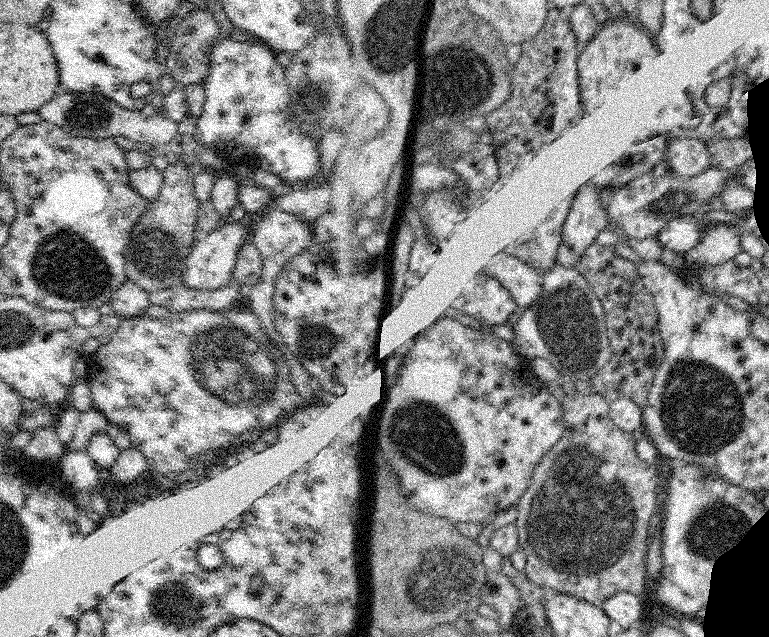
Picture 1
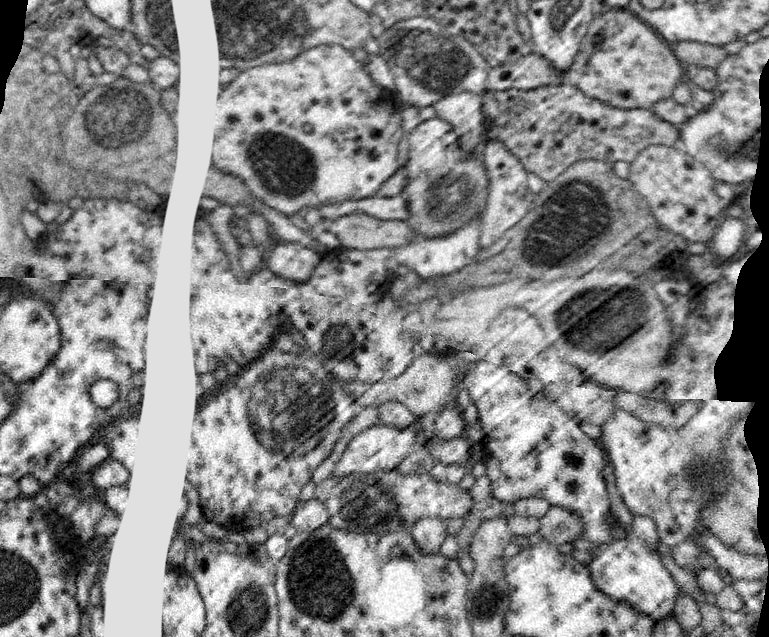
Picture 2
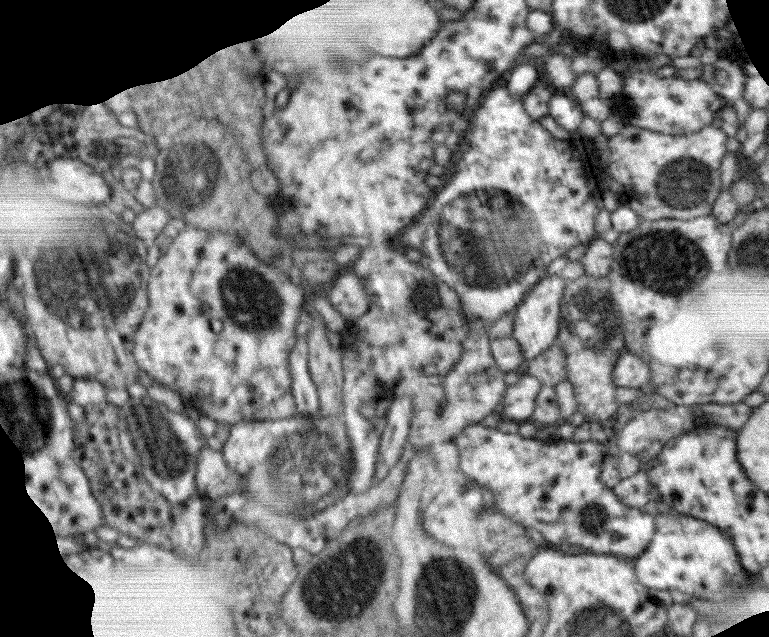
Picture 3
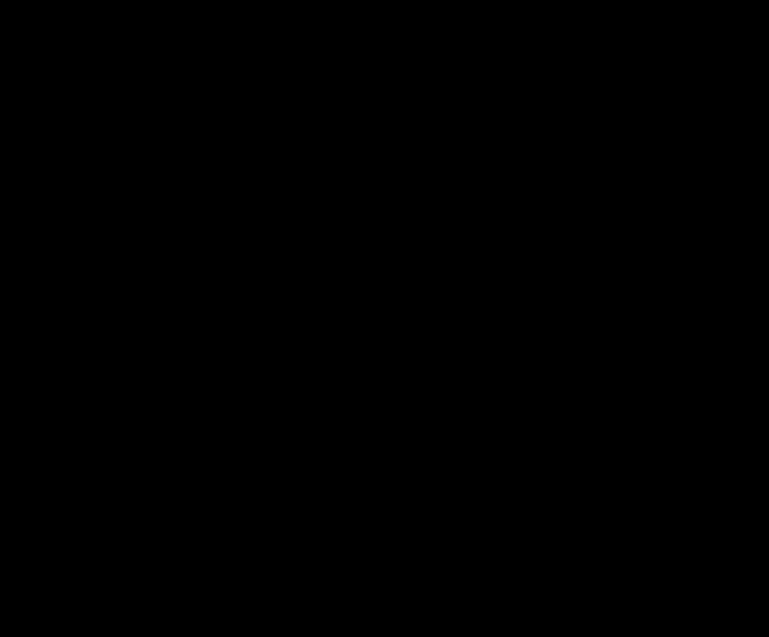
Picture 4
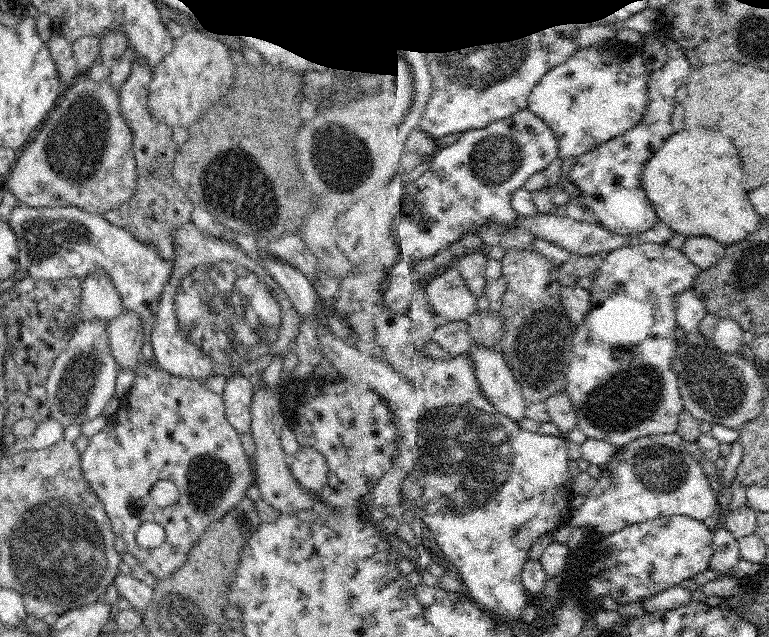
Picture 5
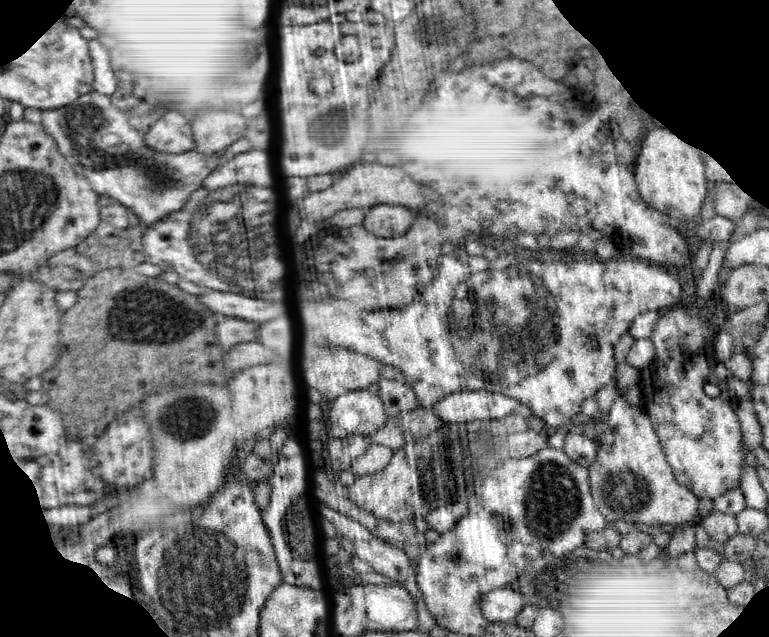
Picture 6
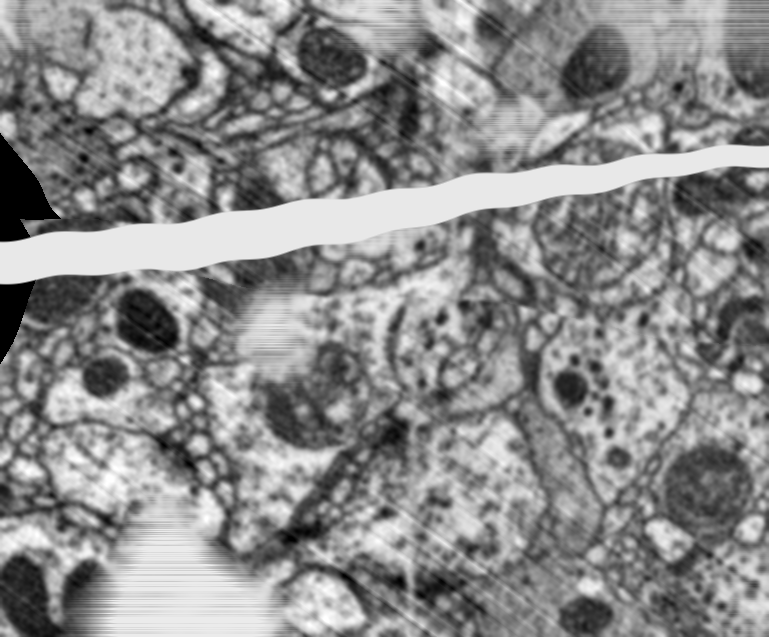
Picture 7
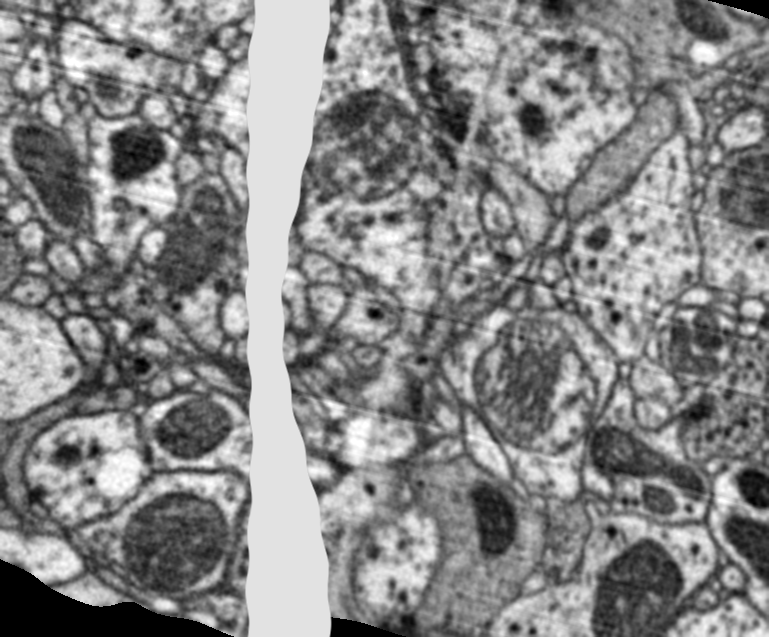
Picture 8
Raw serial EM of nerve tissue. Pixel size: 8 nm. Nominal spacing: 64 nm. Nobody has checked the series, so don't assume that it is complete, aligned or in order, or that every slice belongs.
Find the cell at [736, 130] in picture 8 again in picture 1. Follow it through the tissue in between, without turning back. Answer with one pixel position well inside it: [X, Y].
[579, 625]

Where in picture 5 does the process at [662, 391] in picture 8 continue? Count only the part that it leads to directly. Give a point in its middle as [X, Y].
[126, 333]

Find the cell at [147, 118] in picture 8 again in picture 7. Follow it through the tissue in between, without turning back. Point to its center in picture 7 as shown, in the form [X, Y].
[156, 373]

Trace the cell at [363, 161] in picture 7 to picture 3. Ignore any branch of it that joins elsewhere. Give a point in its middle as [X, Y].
[520, 402]

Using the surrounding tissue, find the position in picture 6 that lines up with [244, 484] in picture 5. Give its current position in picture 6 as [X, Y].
[361, 157]

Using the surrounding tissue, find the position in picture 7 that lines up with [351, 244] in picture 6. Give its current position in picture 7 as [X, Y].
[462, 328]

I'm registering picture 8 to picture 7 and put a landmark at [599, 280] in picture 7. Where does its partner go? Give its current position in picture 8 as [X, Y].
[552, 335]

